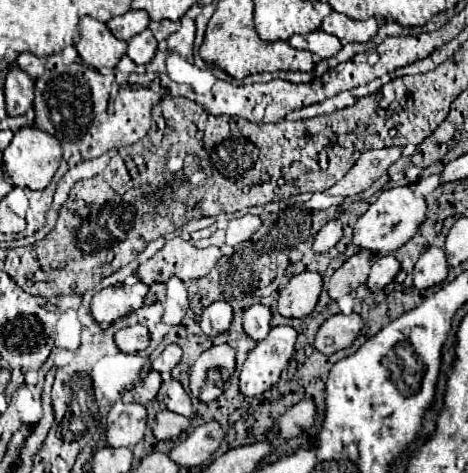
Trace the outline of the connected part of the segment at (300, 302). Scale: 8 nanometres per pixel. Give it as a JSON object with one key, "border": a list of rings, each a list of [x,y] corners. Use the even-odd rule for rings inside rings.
{"border":[[[306,271],[294,275],[290,283],[280,291],[278,313],[284,317],[308,317],[318,303],[322,291],[322,275]]]}

